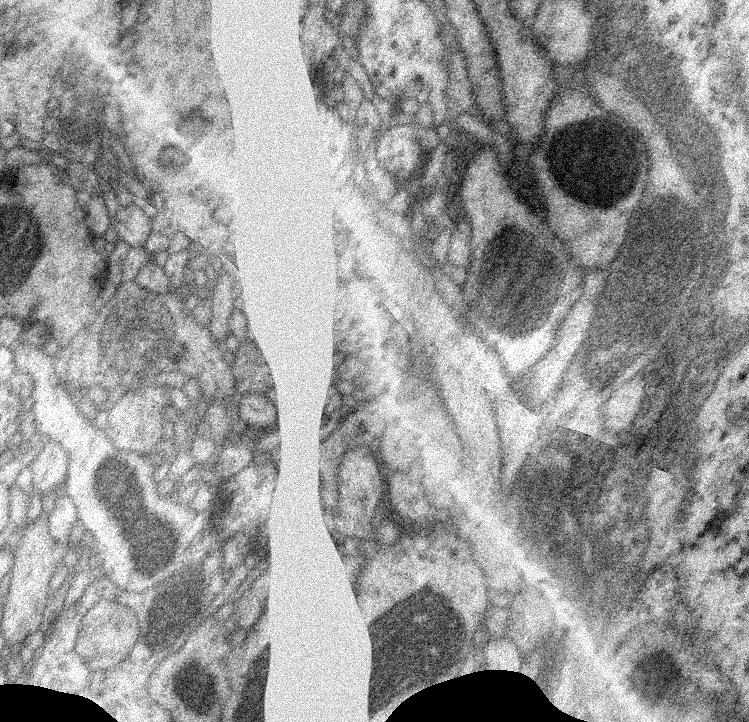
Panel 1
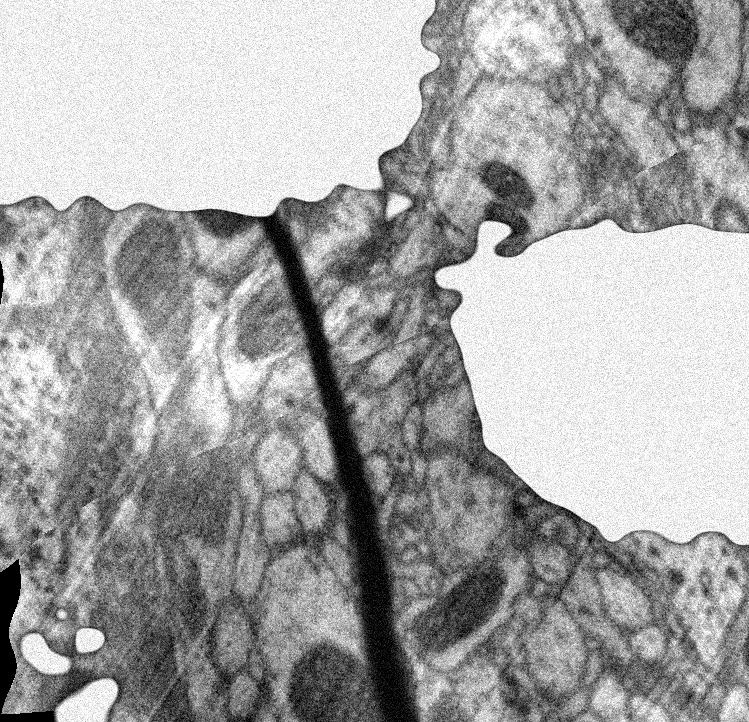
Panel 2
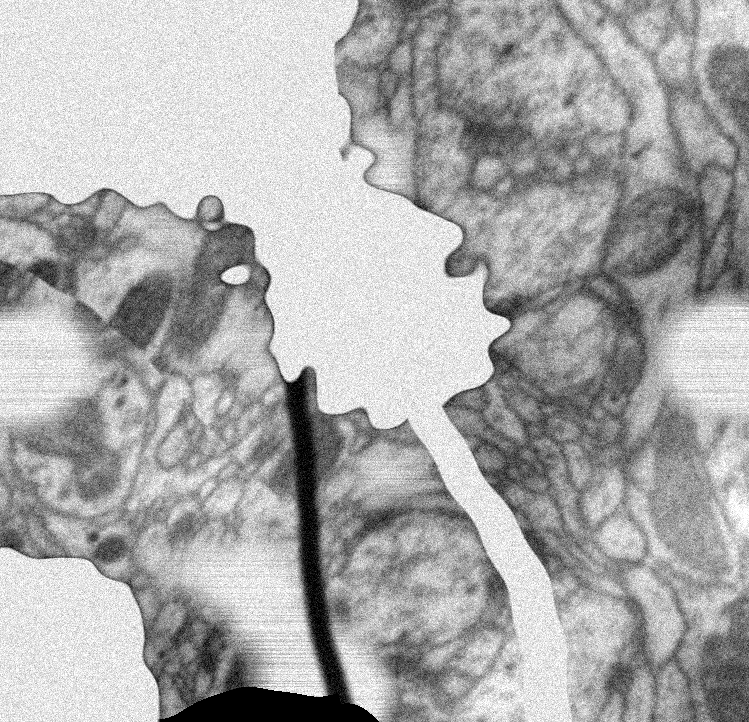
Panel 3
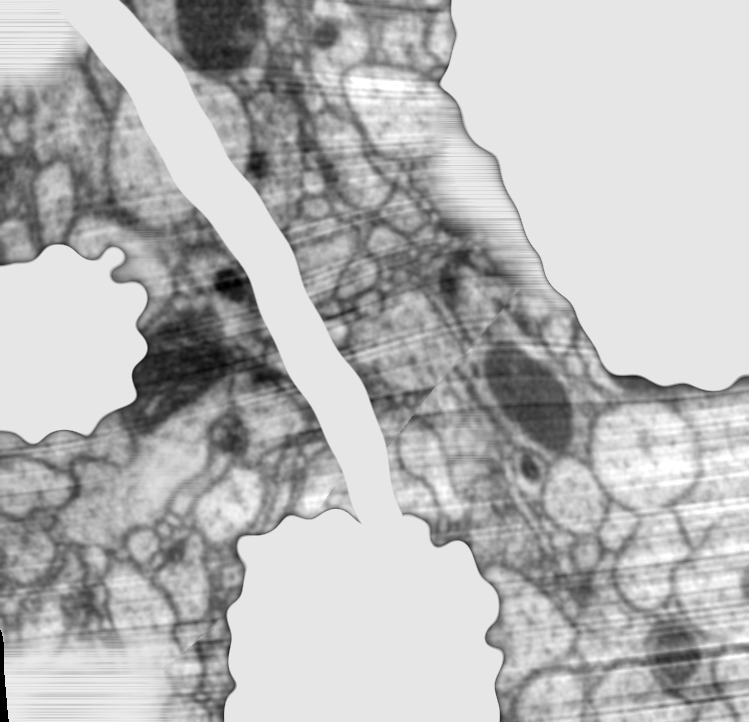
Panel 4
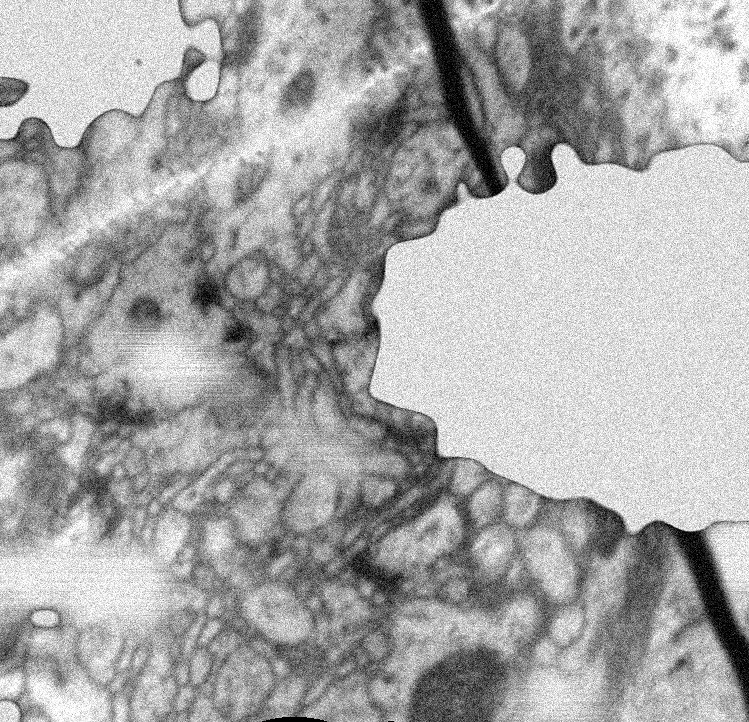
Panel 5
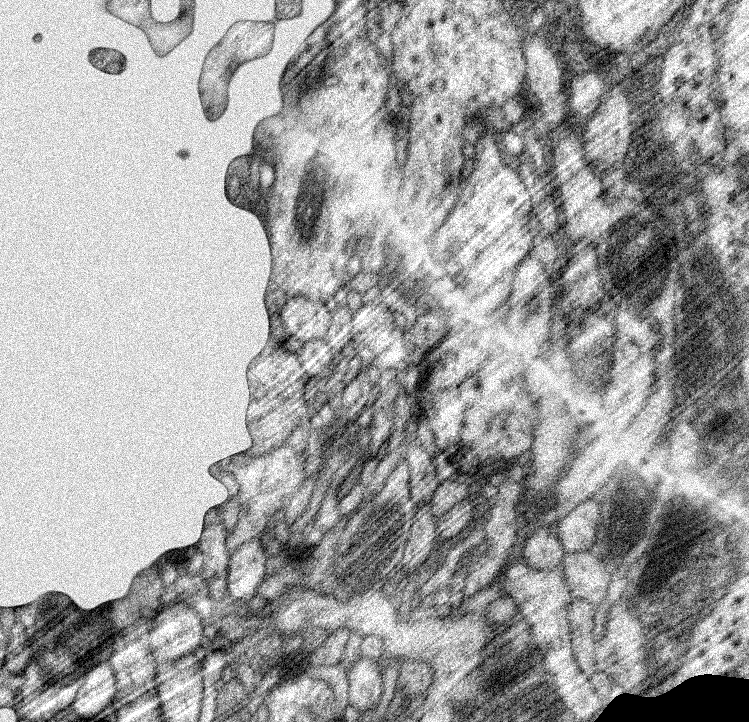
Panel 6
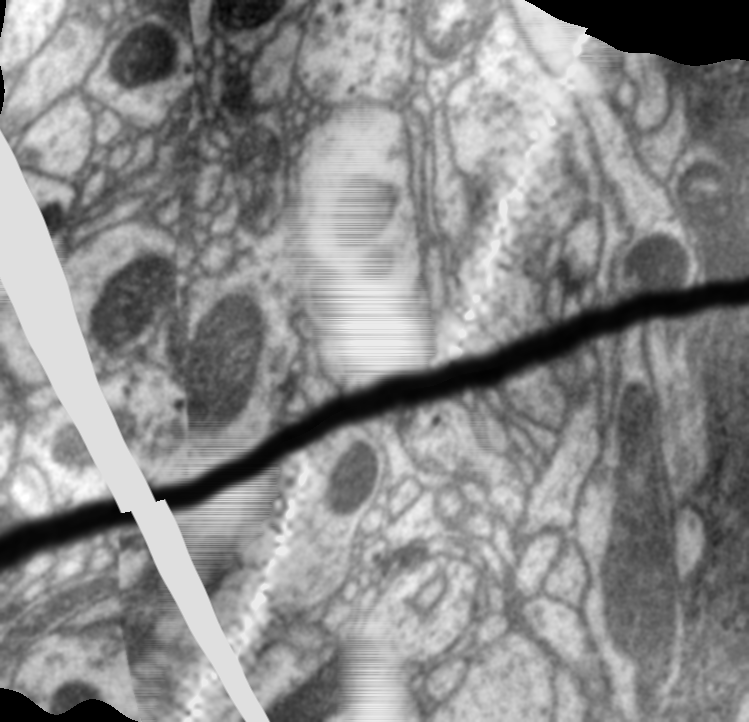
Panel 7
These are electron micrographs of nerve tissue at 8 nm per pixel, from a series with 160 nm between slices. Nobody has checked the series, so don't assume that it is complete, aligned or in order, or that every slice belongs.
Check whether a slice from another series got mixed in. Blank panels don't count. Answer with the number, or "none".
4

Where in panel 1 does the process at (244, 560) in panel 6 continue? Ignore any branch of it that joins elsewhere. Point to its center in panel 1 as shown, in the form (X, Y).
(48, 464)

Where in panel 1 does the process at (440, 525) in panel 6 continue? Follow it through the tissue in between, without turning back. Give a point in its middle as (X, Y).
(255, 411)

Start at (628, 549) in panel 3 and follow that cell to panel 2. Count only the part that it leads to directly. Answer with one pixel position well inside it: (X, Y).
(276, 454)

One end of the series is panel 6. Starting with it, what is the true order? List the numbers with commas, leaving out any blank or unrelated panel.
6, 5, 1, 2, 7, 3

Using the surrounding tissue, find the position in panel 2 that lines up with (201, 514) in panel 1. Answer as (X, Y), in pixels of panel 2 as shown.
(397, 606)

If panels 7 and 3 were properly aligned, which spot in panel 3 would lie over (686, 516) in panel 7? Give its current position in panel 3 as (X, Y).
(715, 468)

